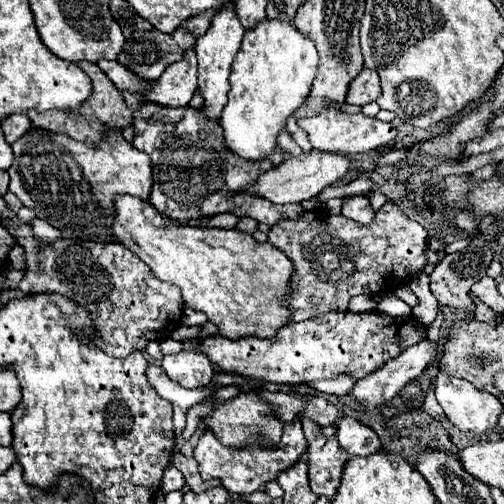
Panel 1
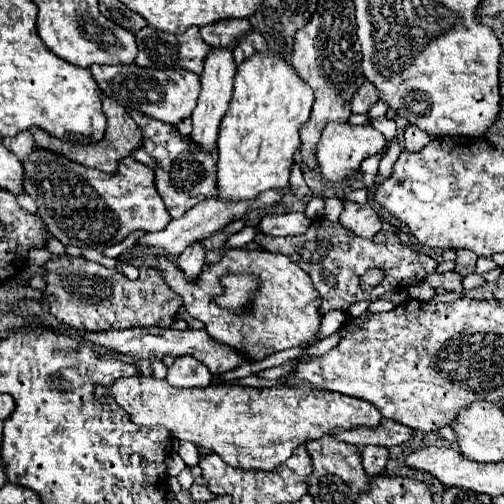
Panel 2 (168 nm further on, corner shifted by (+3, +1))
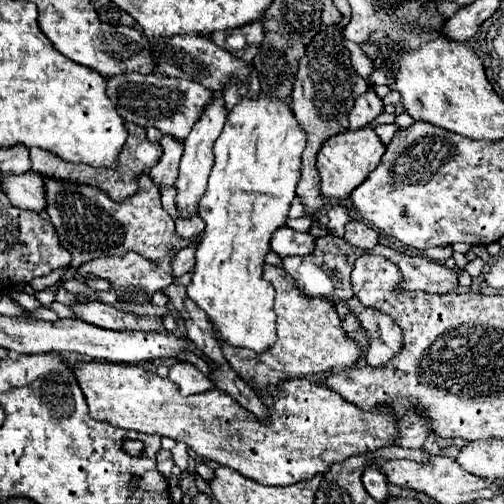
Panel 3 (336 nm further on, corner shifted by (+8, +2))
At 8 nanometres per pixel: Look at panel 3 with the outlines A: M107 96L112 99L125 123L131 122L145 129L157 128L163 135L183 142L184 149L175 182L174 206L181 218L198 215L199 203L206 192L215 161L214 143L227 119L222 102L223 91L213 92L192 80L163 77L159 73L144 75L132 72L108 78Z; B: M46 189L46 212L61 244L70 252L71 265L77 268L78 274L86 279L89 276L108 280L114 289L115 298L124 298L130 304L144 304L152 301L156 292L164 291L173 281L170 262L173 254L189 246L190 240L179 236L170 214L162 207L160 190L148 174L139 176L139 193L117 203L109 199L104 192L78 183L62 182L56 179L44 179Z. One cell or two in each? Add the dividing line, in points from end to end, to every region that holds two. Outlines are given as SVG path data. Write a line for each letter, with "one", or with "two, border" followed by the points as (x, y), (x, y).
A: two, border (214, 92), (208, 105), (191, 127), (184, 142)
B: two, border (172, 254), (156, 262), (136, 252), (95, 257), (84, 261), (77, 269)

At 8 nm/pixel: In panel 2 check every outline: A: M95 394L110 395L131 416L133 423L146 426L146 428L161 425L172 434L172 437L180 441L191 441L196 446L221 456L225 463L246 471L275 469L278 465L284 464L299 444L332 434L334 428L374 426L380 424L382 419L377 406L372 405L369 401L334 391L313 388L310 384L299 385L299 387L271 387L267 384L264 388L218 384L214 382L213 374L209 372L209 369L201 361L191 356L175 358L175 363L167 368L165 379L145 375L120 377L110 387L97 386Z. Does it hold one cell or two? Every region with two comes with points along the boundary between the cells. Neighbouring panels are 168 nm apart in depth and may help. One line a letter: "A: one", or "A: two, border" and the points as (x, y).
A: two, border (164, 379), (178, 387), (201, 387), (213, 382)

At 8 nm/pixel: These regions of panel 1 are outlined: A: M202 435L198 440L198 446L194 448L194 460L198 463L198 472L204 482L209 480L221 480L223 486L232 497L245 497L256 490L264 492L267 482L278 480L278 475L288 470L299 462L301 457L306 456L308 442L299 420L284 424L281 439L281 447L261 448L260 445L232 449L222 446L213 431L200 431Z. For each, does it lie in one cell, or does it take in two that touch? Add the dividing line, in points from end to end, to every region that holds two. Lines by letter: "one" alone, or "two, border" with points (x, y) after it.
A: one

